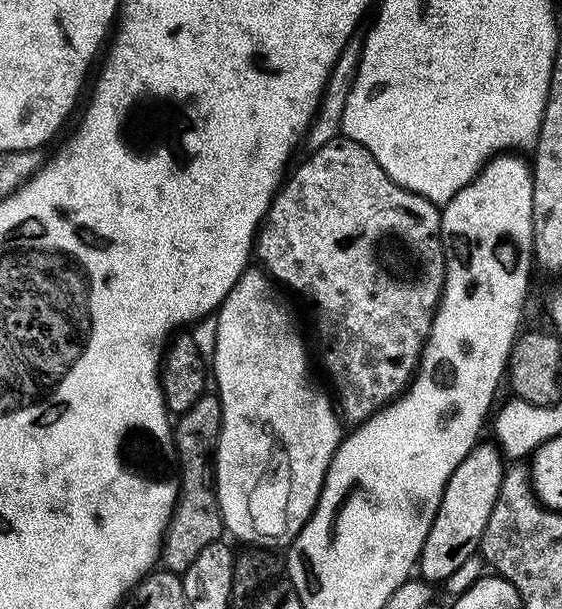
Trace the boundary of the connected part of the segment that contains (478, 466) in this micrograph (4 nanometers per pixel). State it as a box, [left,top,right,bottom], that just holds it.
[420,443,506,583]

